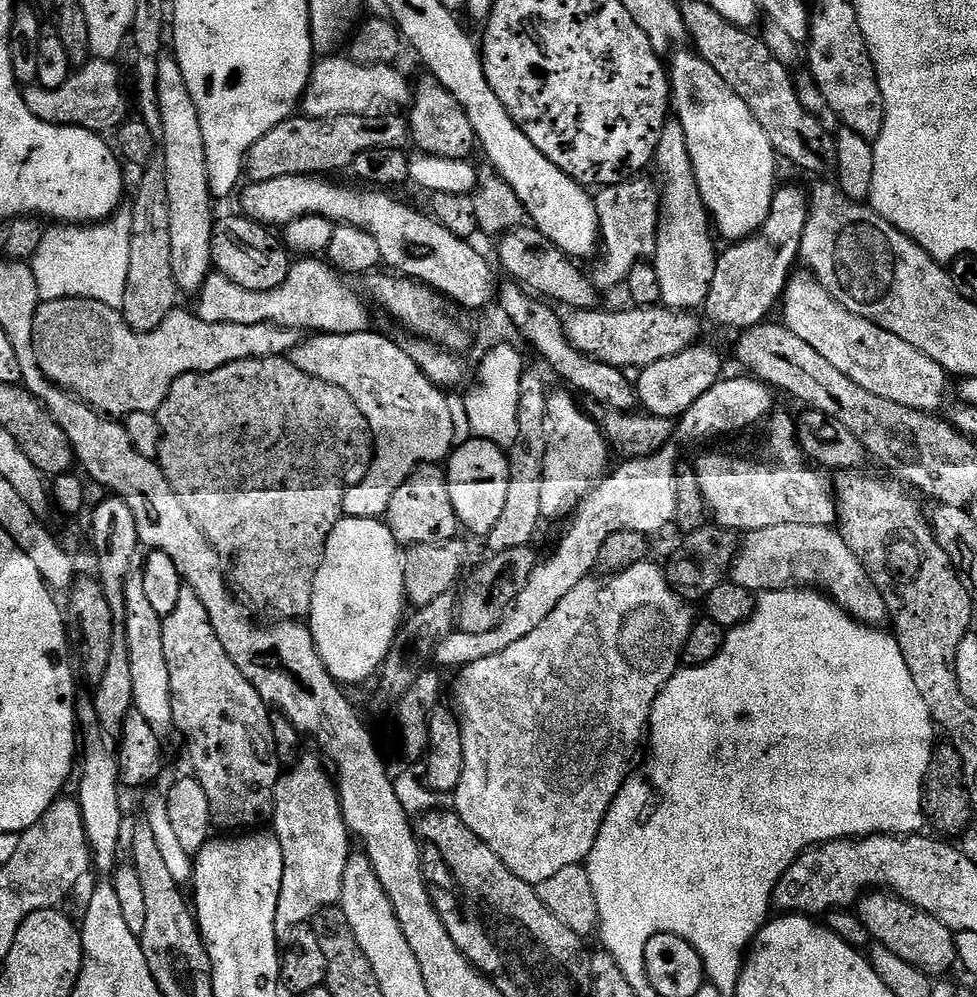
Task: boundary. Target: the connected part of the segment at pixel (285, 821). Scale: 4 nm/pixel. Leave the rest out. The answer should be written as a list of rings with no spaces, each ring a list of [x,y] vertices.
[[[315,755],[307,756],[299,759],[293,768],[287,769],[281,775],[276,784],[276,800],[272,804],[270,824],[271,827],[276,827],[273,828],[274,835],[282,846],[282,890],[278,894],[276,927],[284,934],[291,932],[294,928],[307,925],[323,908],[339,905],[342,878],[346,874],[346,866],[350,859],[350,851],[348,852],[350,833],[342,818],[340,797],[336,795],[333,777]]]

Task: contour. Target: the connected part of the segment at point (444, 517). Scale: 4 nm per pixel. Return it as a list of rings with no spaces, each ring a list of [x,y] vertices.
[[[421,464],[398,490],[394,490],[394,498],[390,498],[388,529],[402,546],[414,544],[445,544],[447,540],[457,539],[461,531],[460,520],[454,514],[454,506],[450,502],[448,477],[440,464]]]

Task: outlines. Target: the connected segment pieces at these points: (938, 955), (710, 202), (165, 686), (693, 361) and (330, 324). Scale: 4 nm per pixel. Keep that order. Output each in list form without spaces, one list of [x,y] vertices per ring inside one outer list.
[[[872,890],[860,897],[854,912],[869,931],[871,939],[898,954],[910,966],[922,970],[930,978],[944,978],[956,959],[956,938],[952,929],[947,928],[938,918],[915,908],[910,902],[887,890]]]
[[[695,51],[676,52],[670,60],[670,100],[674,105],[675,119],[680,121],[688,153],[694,166],[694,174],[698,182],[700,197],[708,209],[708,215],[715,231],[725,236],[725,241],[739,242],[747,240],[753,232],[764,225],[770,214],[772,199],[778,187],[776,181],[776,151],[770,146],[770,138],[762,134],[762,126],[758,126],[758,118],[750,114],[750,106],[722,82],[718,70],[710,66]]]
[[[133,570],[128,575],[128,580],[124,583],[124,605],[126,614],[123,623],[126,626],[126,646],[130,654],[130,678],[134,685],[134,698],[132,706],[135,712],[142,714],[150,726],[161,737],[167,737],[167,732],[173,731],[172,722],[172,695],[170,694],[170,670],[166,666],[166,654],[162,651],[162,626],[164,621],[157,611],[153,609],[153,604],[146,598],[145,583],[143,582],[143,571]]]
[[[693,346],[691,348],[684,348],[670,358],[662,358],[650,366],[639,369],[637,376],[640,377],[635,377],[634,389],[639,407],[643,409],[647,415],[679,418],[684,415],[686,410],[690,410],[690,406],[694,406],[694,402],[698,402],[698,398],[702,398],[702,394],[706,394],[706,390],[710,390],[710,386],[714,386],[722,379],[723,372],[720,371],[724,368],[723,358],[712,348],[700,347],[701,346]]]
[[[300,258],[297,261],[289,267],[288,277],[282,286],[261,292],[246,290],[225,276],[209,274],[199,292],[195,293],[194,314],[202,322],[226,322],[238,326],[273,324],[308,334],[354,334],[369,327],[363,306],[327,263],[318,258]]]

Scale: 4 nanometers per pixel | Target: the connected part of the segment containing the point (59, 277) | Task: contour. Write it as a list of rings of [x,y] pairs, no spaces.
[[[128,210],[117,211],[99,224],[49,227],[30,261],[41,301],[82,298],[119,309],[126,296],[126,274],[130,272],[131,233],[132,213]]]

